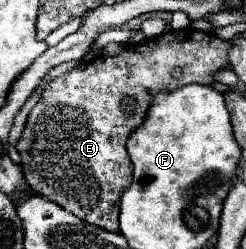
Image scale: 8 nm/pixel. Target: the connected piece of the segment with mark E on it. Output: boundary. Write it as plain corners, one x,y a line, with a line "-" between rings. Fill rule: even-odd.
188,26
188,30
178,30
178,32
172,30
172,32
168,32
168,34
160,36
160,38
150,38
150,40
146,40
146,42
142,42
142,44
128,44
126,50
132,50
132,52
122,52
120,56
114,56
114,58
112,58
112,56
100,56
100,58
88,62
82,70
72,70
72,72
68,72
68,74
52,80
52,82
46,86
40,102
32,108
32,112
30,112
30,116
28,116
28,120
26,120
26,128
24,128
24,132
22,132
22,136
20,136
18,144
16,144
18,152
20,152
20,156
22,156
22,164
20,164
20,166
22,166
22,172
24,172
26,182
28,182
28,184
32,186
32,190
36,190
40,196
44,196
44,198
60,204
66,212
72,212
72,214
78,216
80,220
84,220
84,222
88,222
88,224
94,224
94,226
100,226
100,228
104,228
104,230
108,230
108,232
118,232
118,202
120,202
120,196
126,192
126,188
132,184
132,164
130,164
130,158
128,158
128,154
126,154
126,140
130,138
130,134
132,134
136,128
140,128
140,126
144,124
144,118
146,118
146,112
148,112
148,104
152,104
154,94
156,94
156,92
172,92
172,90
176,90
178,80
172,78
172,74
170,74
172,68
176,68
176,66
182,68
182,72
184,72
184,82
182,82
182,78
180,78
180,84
192,84
192,82
212,84
212,82
214,82
214,80
212,80
212,74
214,74
216,70
228,66
228,48
230,48
230,42
220,40
220,38
216,38
216,36
210,34
210,32
200,32
200,30
194,30
194,28
-
122,96
134,96
134,98
138,100
138,110
136,110
132,116
124,116
124,112
120,110
120,98
122,98

